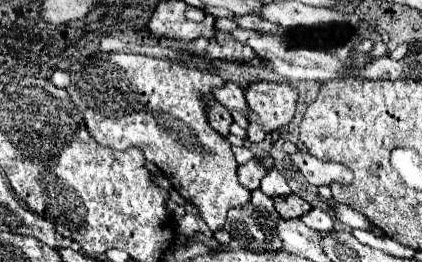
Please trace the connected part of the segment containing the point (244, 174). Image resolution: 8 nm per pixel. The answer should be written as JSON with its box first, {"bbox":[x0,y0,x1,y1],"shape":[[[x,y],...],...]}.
{"bbox":[238,155,274,191],"shape":[[[272,155],[266,157],[252,157],[248,163],[238,166],[238,178],[240,183],[254,191],[260,187],[260,179],[274,167],[274,159]]]}

